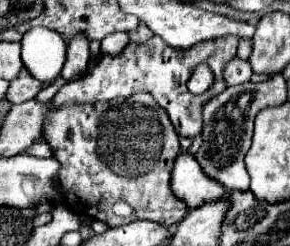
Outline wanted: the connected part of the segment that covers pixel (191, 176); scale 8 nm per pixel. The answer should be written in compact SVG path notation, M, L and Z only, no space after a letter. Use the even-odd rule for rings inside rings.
M180 153L176 157L170 179L172 179L172 193L188 209L196 209L204 203L220 201L226 195L224 187L220 187L220 183L212 183L212 179L208 179L200 171L196 157L188 153Z

